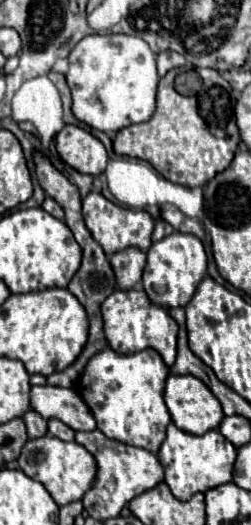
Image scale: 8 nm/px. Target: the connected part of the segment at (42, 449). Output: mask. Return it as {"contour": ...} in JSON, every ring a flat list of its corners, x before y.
{"contour":[[49,434,41,436,41,438,27,440,27,444,23,446,17,462,19,462,19,468,27,476,43,482,45,490,51,494,51,498,59,506,81,500,83,494,93,488,95,476,97,476,97,462,95,462,91,452,87,452,77,442,63,442,63,440,49,436]]}

